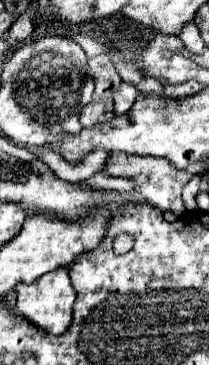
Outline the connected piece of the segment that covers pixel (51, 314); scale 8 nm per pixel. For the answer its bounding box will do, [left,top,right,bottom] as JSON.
[17,268,75,334]

